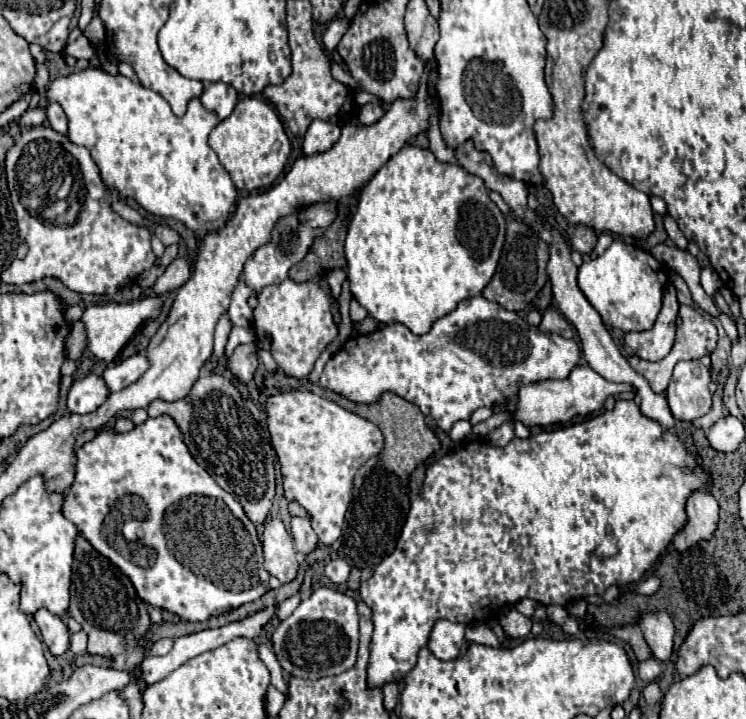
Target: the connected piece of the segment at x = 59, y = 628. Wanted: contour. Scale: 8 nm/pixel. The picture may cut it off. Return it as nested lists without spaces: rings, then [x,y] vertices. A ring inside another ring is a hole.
[[[40,609],[36,615],[34,615],[38,627],[40,627],[40,633],[42,633],[42,641],[48,645],[50,653],[54,657],[60,657],[68,651],[70,647],[70,631],[68,627],[62,623],[60,617],[48,613],[46,609]]]

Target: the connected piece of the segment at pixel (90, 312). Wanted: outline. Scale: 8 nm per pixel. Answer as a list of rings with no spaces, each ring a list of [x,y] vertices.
[[[142,297],[130,303],[104,303],[104,305],[86,307],[82,321],[86,323],[86,331],[88,331],[88,349],[102,361],[114,361],[120,349],[136,333],[140,323],[156,319],[160,315],[160,309],[162,309],[162,297]]]

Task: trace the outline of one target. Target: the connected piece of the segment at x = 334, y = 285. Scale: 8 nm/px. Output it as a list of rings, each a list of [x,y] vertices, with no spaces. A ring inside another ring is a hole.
[[[332,269],[328,273],[328,285],[330,285],[330,291],[334,295],[334,299],[340,297],[340,287],[342,287],[342,281],[346,279],[346,273],[342,269]]]

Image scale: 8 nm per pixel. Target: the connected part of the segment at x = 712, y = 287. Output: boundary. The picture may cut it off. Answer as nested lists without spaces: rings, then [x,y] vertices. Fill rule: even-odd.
[[[705,267],[701,270],[700,281],[703,289],[708,295],[713,297],[715,293],[723,286],[722,281],[718,277],[718,274],[712,267]]]

